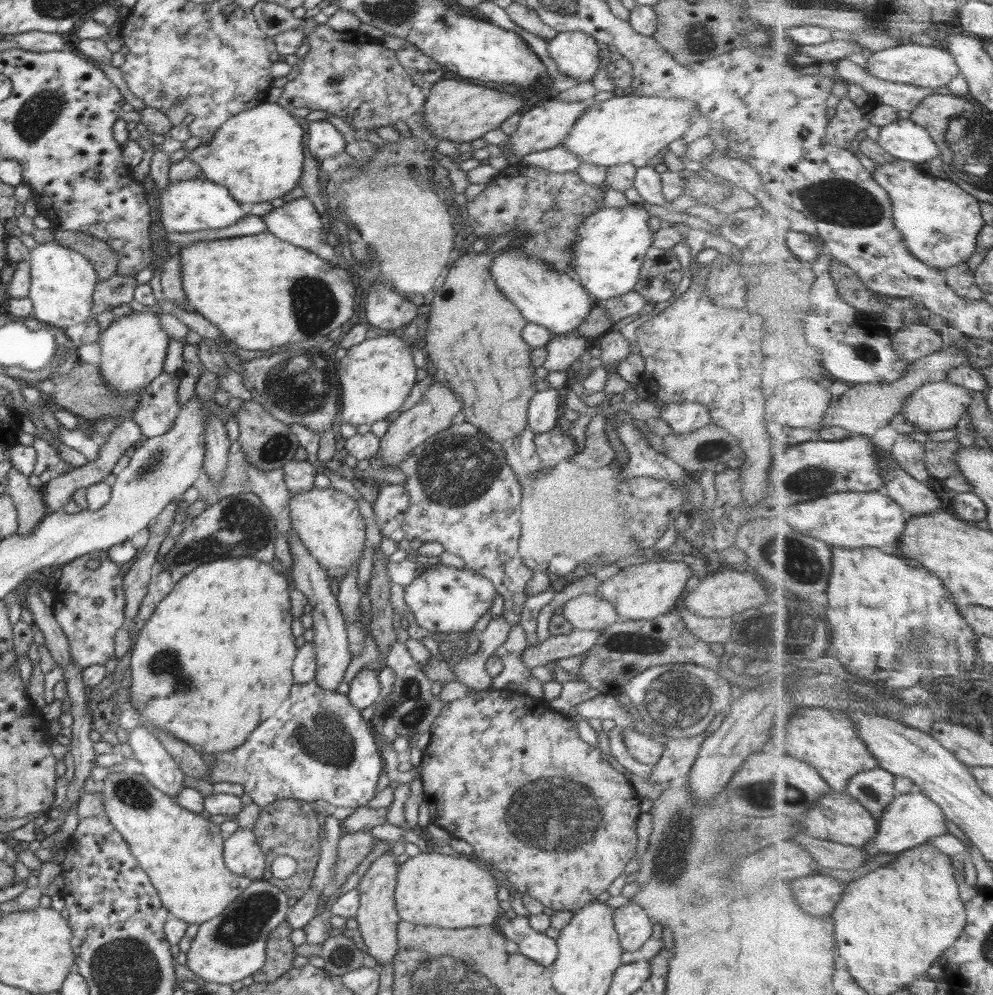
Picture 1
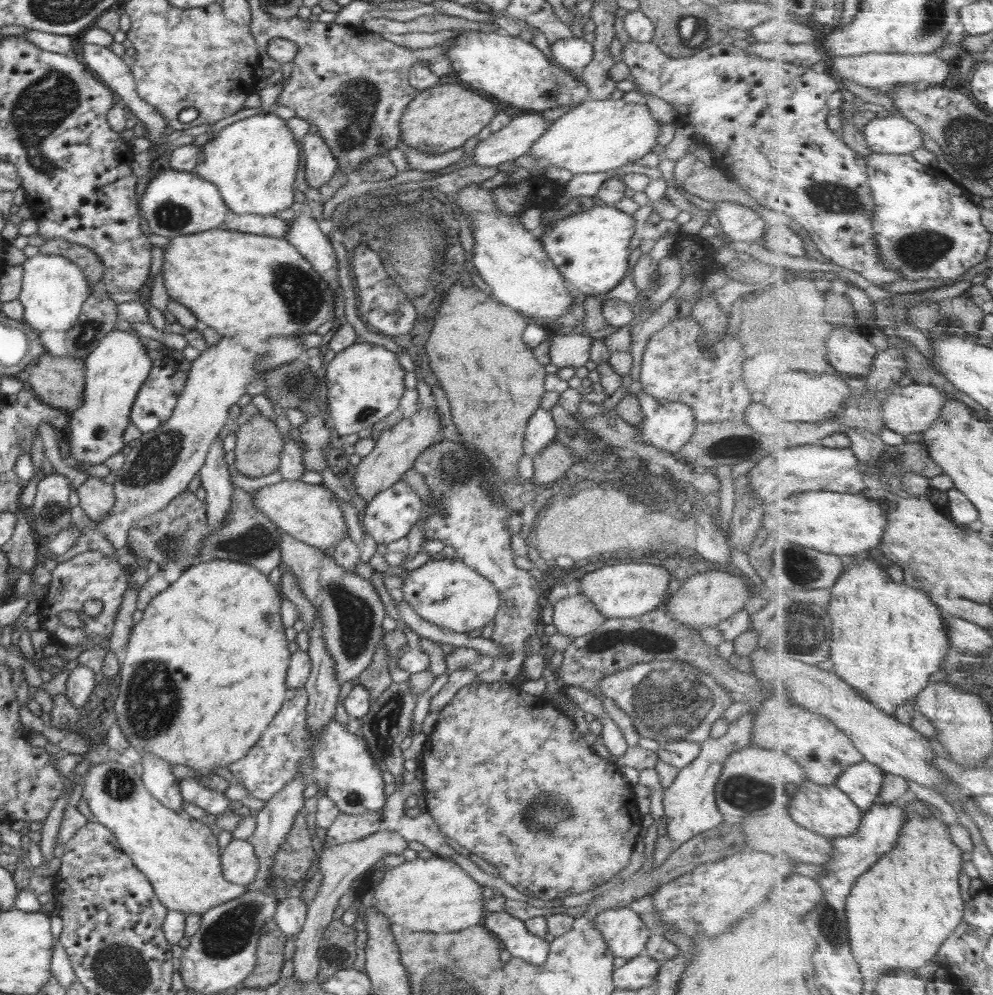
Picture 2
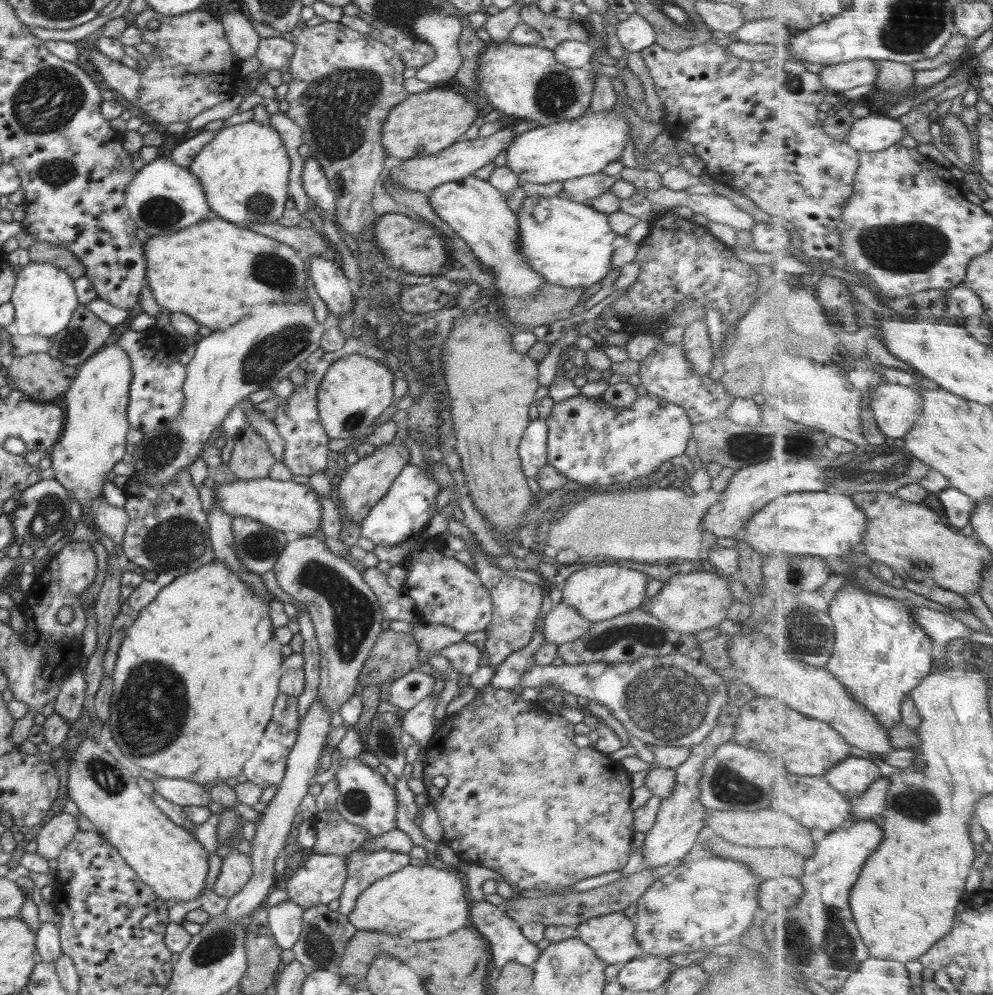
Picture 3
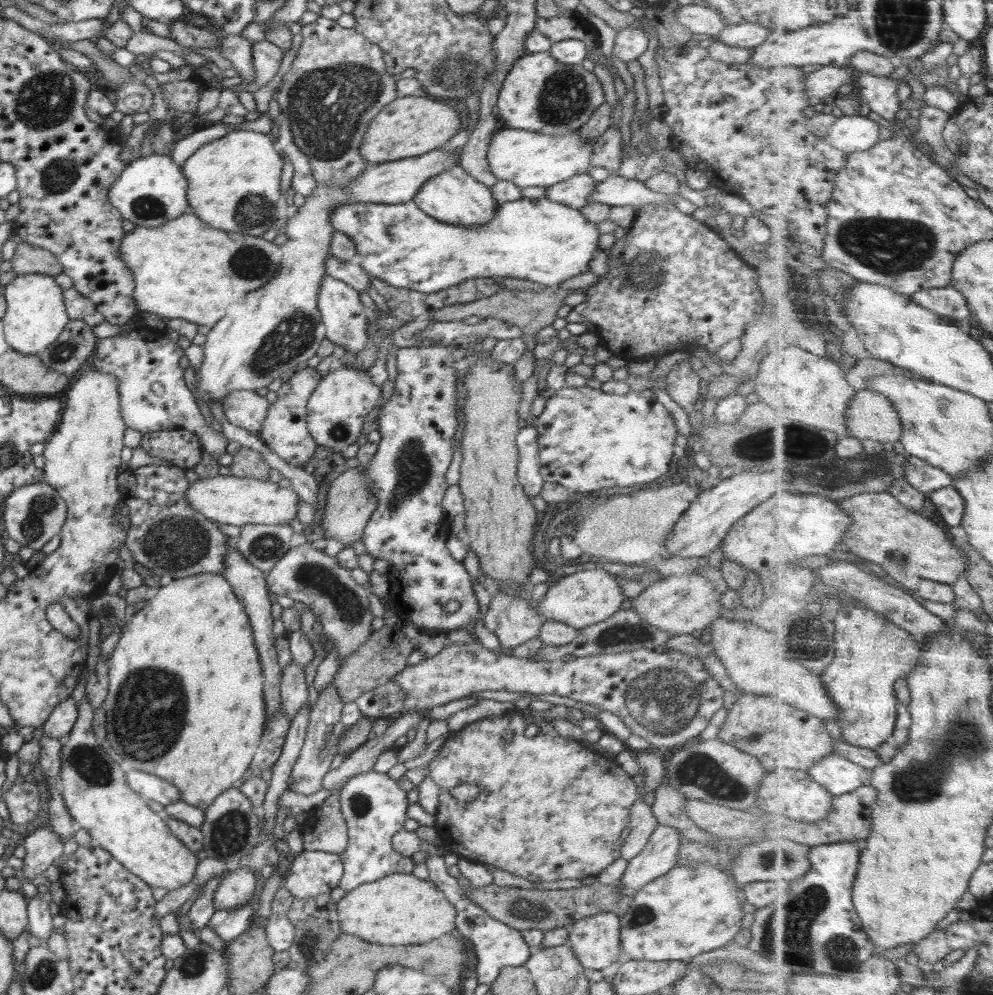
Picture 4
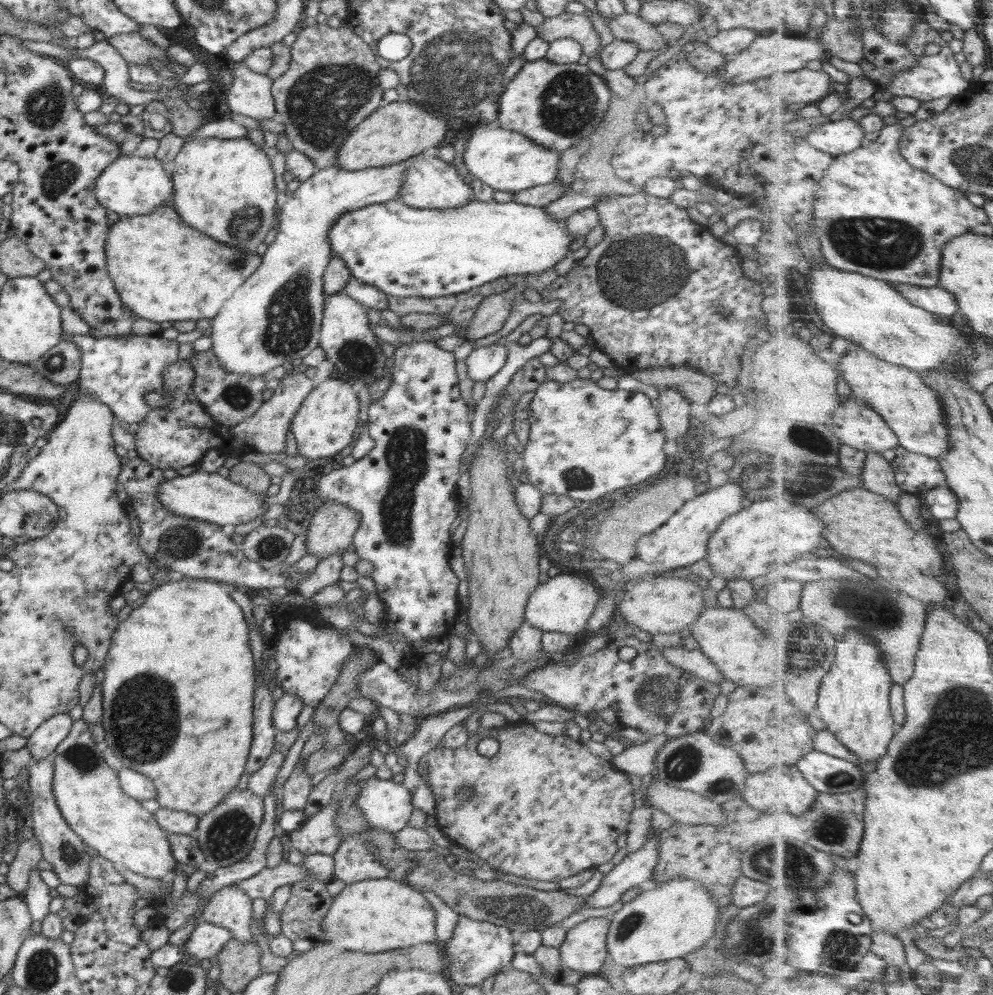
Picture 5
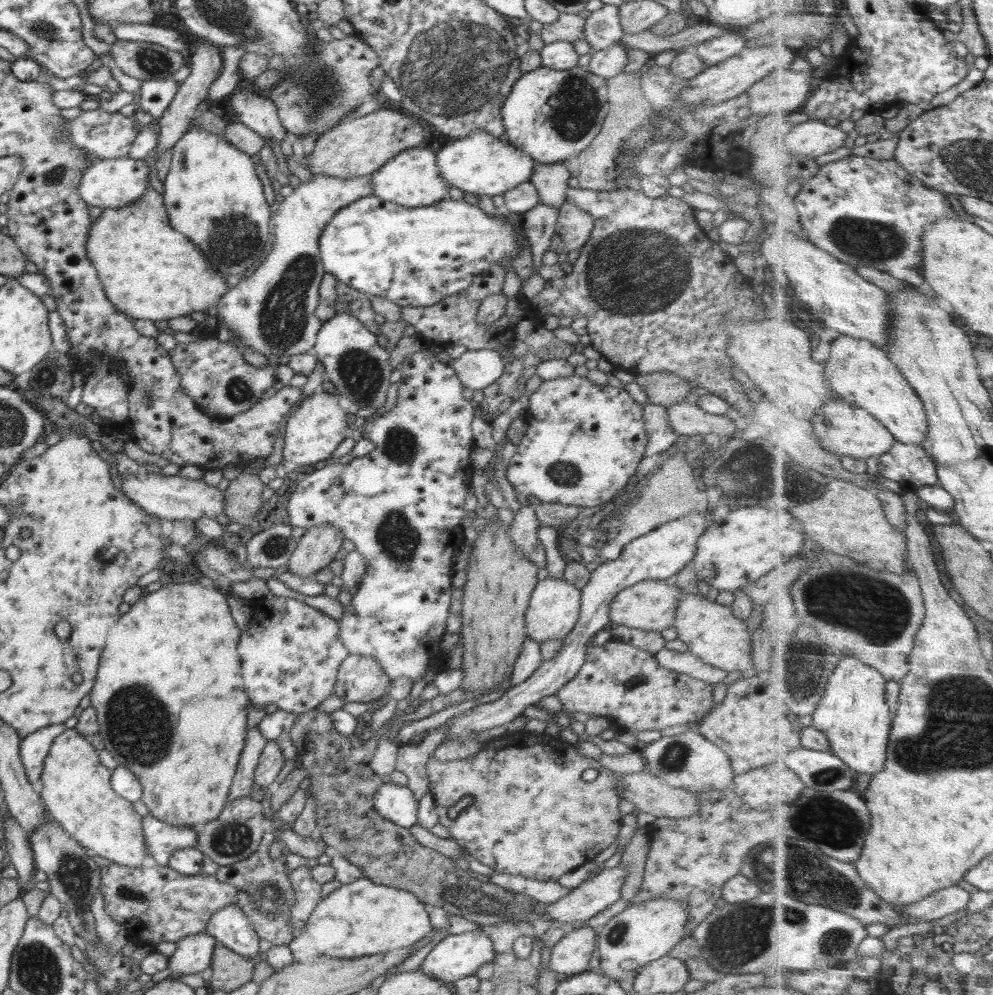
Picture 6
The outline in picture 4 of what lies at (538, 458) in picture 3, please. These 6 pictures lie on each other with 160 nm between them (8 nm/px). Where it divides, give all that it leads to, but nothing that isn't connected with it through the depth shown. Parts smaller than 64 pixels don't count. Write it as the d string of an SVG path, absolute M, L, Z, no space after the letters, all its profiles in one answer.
M532 424L518 431L516 446L519 451L517 477L526 496L531 500L540 494L543 487L540 476L540 459L538 459L538 431Z

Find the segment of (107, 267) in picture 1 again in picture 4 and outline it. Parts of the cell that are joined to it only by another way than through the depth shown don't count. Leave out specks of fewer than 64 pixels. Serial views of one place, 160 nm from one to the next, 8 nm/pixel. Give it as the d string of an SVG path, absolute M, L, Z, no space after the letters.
M27 243L18 244L10 262L12 270L18 275L36 273L54 276L61 273L63 269L50 251Z

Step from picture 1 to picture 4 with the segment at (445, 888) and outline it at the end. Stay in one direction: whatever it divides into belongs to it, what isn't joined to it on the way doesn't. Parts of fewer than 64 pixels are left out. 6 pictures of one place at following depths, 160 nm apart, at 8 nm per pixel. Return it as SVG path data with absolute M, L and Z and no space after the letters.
M412 873L390 874L348 891L337 902L340 931L374 944L400 946L420 945L456 929L456 909L444 893L430 880L418 879Z

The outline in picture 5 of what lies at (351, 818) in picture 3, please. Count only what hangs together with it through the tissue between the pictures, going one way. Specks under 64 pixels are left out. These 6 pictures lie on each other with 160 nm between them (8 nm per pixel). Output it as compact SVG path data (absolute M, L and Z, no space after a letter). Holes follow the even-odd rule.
M376 776L362 782L354 800L368 821L369 829L393 835L408 824L415 808L410 792L403 785ZM357 832L343 839L331 856L334 861L334 878L346 885L368 879L391 878L391 870L385 868L371 846L366 845L366 837L365 832Z

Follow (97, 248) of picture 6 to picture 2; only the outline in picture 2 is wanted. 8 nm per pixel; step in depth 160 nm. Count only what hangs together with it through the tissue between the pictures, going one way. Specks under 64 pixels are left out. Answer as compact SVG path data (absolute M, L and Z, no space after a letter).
M216 228L176 236L163 253L162 278L170 299L186 306L201 326L213 328L222 337L240 338L244 333L259 339L274 335L307 336L329 320L331 306L336 306L334 291L286 239Z

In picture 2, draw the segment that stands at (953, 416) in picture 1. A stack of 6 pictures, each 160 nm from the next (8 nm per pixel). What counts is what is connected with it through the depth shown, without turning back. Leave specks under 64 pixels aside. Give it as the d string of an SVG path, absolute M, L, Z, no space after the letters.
M913 382L905 387L896 387L886 399L883 406L883 417L886 421L886 428L902 435L914 434L915 432L925 433L942 416L944 407L952 400L952 395L938 390L936 386L918 384Z

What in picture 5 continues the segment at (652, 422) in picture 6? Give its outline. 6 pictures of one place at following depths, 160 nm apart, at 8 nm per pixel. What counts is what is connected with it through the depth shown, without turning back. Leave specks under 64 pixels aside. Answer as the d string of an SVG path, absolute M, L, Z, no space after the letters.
M665 388L660 391L655 405L667 442L672 438L682 437L691 428L692 402L677 388Z

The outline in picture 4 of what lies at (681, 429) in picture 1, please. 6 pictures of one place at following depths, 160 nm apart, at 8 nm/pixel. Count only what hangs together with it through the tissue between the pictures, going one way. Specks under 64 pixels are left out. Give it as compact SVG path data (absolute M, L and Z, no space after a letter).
M587 385L564 387L547 398L545 408L532 424L538 431L538 459L543 482L565 486L574 492L594 492L612 486L652 482L670 472L675 452L676 425L670 412L658 401L653 389L617 395Z

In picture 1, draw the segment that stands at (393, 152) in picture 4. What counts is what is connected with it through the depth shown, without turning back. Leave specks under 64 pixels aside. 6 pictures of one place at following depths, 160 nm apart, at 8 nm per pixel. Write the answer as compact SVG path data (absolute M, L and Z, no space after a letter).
M440 79L429 89L422 108L426 130L438 138L456 142L471 142L481 138L489 130L498 128L506 117L520 113L523 106L522 97L498 91L494 87L463 83L455 79Z

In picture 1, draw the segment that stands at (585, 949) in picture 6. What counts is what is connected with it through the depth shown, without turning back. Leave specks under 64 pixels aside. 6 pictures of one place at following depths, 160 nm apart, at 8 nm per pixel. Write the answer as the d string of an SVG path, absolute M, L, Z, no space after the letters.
M622 905L613 914L614 929L624 951L637 954L639 948L652 936L653 920L638 905Z

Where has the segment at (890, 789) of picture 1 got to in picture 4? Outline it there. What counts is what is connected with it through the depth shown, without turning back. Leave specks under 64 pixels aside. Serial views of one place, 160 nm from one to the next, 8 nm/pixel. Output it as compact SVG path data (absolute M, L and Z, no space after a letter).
M832 753L808 770L813 778L835 796L846 795L871 785L875 769L864 768L852 759Z

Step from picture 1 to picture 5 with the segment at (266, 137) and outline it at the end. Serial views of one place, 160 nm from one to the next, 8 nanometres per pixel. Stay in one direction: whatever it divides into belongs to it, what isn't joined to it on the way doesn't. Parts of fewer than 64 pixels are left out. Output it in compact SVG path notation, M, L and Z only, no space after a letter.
M245 136L236 140L195 138L186 140L175 156L171 168L174 194L170 206L186 224L212 236L214 240L244 251L256 251L260 244L269 241L279 224L276 204L277 193L272 162L266 151L254 145Z

